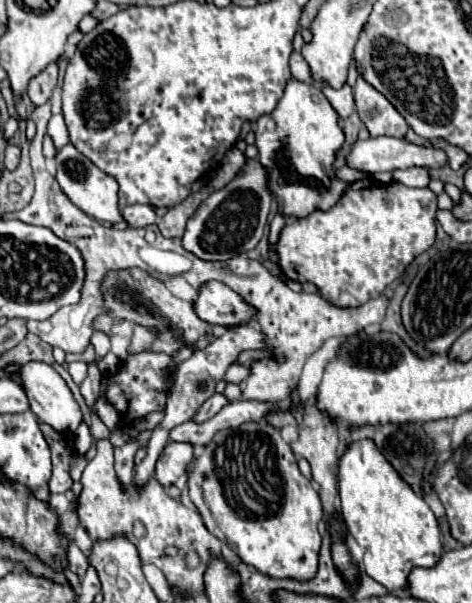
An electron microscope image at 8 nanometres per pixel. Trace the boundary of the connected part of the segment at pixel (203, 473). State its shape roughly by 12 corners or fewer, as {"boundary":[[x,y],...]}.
{"boundary":[[268,423],[188,467],[206,529],[272,579],[318,571],[324,509]]}

